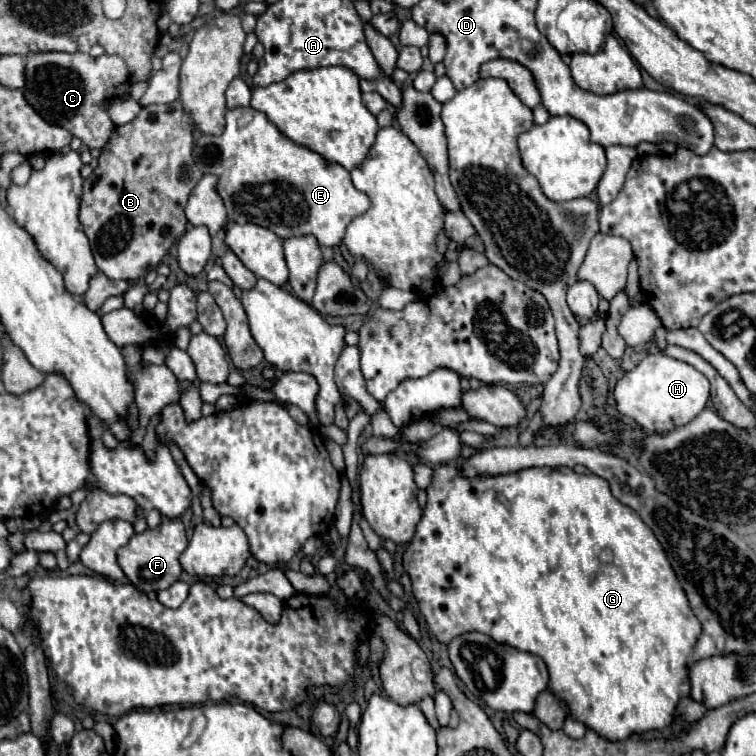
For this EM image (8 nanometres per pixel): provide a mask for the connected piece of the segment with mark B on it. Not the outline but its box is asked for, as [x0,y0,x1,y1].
[79,100,203,282]

